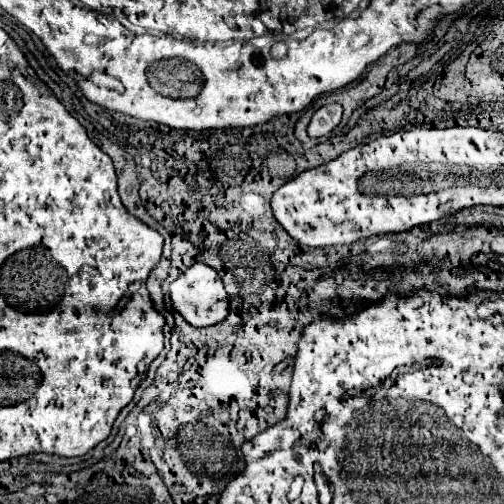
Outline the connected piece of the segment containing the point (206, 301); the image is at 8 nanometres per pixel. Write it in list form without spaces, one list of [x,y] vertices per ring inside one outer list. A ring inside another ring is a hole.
[[[202,262],[190,266],[180,278],[176,278],[170,284],[170,304],[174,312],[182,314],[182,318],[196,328],[218,324],[228,316],[228,296],[226,296],[224,284],[218,272]]]

